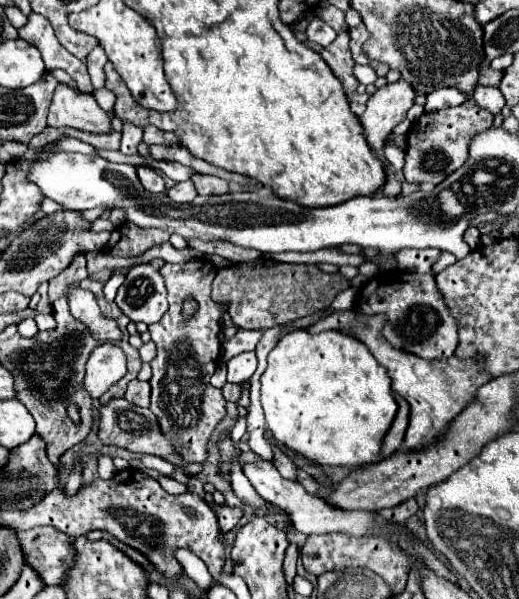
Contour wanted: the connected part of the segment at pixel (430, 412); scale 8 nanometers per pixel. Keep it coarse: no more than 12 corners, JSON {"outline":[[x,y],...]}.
{"outline":[[331,313],[411,407],[403,447],[423,447],[491,381],[479,359],[427,361],[383,337],[385,315]]}

